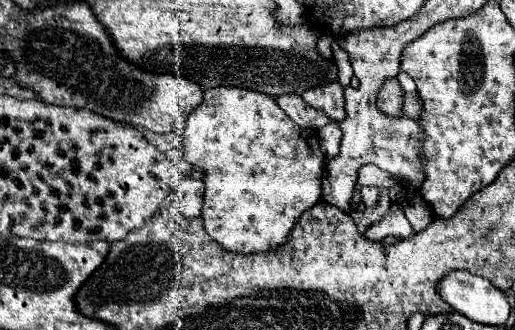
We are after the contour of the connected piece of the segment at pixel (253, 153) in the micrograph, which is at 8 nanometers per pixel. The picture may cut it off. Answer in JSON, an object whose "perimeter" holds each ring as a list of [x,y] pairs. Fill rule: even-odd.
{"perimeter":[[[240,87],[208,89],[204,93],[204,101],[200,103],[200,107],[196,107],[188,115],[186,129],[182,135],[184,159],[190,165],[202,169],[204,173],[202,221],[206,233],[214,241],[218,241],[224,249],[236,253],[274,251],[278,245],[284,245],[298,217],[304,211],[312,209],[322,197],[322,173],[326,159],[320,151],[316,133],[318,133],[316,129],[298,127],[270,95]],[[224,107],[248,107],[248,109],[240,109],[244,113],[234,113],[234,109],[232,113],[230,111],[224,113]]]}

